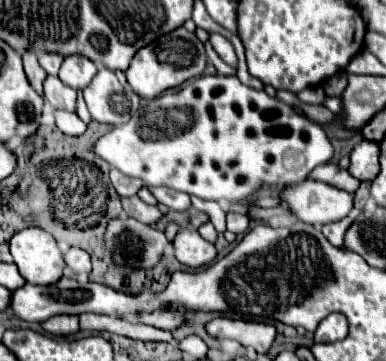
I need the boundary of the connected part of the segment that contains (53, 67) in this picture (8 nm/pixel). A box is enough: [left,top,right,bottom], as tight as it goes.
[38,53,64,75]

